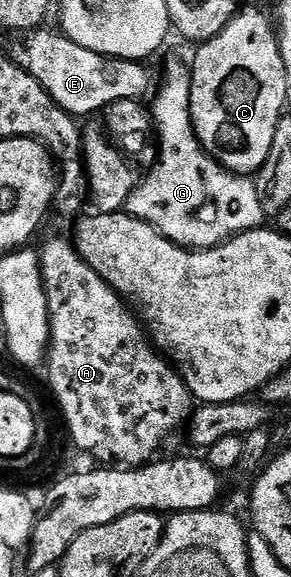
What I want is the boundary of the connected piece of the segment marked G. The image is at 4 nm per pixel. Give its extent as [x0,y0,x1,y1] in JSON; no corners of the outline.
[126,61,266,249]

